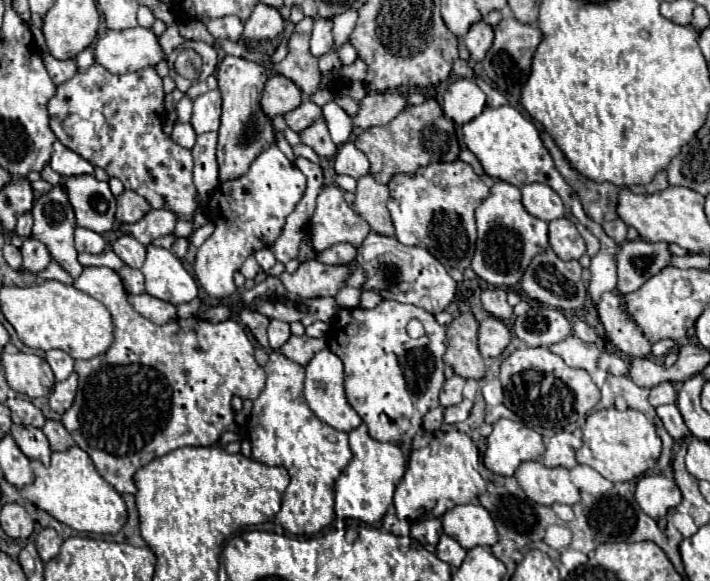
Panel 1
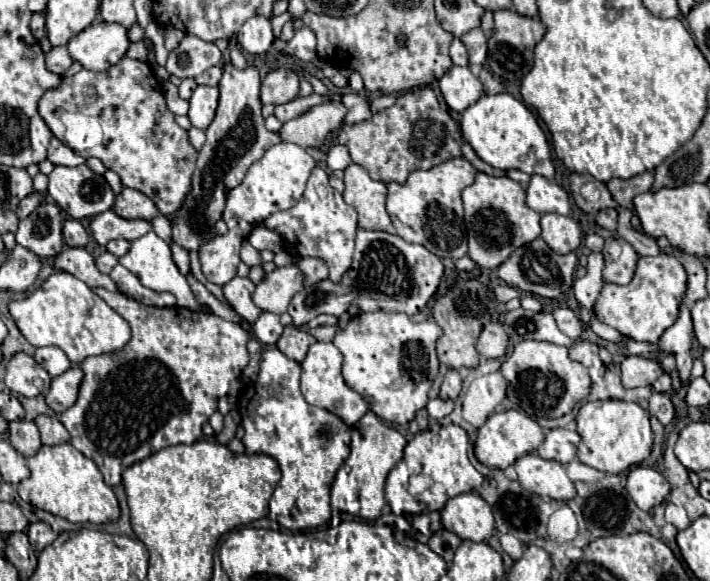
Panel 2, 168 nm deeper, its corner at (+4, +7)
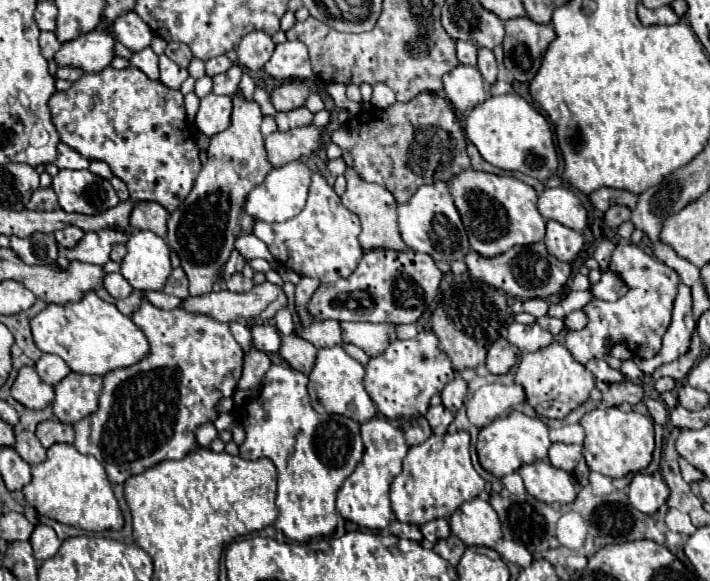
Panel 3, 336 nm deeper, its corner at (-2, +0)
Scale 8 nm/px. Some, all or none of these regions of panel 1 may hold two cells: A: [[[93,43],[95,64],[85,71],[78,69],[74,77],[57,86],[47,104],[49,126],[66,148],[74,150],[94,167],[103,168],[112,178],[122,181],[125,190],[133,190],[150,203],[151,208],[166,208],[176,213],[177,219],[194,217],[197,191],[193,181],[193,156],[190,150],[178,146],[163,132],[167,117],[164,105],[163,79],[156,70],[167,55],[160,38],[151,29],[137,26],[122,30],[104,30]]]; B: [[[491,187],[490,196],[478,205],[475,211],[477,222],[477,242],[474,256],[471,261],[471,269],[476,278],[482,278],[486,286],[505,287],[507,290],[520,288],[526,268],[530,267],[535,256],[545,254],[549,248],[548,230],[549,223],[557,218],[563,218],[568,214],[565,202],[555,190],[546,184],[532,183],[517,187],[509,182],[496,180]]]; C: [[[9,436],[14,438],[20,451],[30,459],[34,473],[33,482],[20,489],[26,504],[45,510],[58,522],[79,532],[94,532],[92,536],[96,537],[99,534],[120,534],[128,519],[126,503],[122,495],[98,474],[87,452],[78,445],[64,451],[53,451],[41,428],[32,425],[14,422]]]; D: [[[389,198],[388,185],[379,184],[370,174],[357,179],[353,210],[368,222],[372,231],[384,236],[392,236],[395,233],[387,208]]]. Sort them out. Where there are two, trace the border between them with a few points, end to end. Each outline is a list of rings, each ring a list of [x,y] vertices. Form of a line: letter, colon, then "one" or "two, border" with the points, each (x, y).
A: two, border (95, 63), (99, 63), (113, 73), (119, 74), (136, 71), (148, 66), (155, 67)
B: two, border (521, 187), (520, 199), (522, 205), (532, 215), (549, 222)
C: two, border (53, 451), (50, 454), (50, 462), (48, 464), (38, 459), (30, 461)
D: one

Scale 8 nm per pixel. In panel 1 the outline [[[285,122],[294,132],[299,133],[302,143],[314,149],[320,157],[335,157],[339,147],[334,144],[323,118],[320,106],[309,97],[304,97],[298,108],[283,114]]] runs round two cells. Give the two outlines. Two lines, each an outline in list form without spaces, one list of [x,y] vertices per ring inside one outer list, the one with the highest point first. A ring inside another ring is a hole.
[[[304,97],[302,103],[295,110],[283,114],[283,118],[286,120],[285,122],[287,122],[289,128],[296,133],[306,131],[306,128],[317,123],[321,117],[323,117],[323,113],[320,106],[309,100],[309,97]]]
[[[323,117],[319,118],[317,123],[312,124],[306,131],[299,133],[302,143],[314,149],[314,152],[320,157],[335,157],[339,147],[334,144],[332,137]]]

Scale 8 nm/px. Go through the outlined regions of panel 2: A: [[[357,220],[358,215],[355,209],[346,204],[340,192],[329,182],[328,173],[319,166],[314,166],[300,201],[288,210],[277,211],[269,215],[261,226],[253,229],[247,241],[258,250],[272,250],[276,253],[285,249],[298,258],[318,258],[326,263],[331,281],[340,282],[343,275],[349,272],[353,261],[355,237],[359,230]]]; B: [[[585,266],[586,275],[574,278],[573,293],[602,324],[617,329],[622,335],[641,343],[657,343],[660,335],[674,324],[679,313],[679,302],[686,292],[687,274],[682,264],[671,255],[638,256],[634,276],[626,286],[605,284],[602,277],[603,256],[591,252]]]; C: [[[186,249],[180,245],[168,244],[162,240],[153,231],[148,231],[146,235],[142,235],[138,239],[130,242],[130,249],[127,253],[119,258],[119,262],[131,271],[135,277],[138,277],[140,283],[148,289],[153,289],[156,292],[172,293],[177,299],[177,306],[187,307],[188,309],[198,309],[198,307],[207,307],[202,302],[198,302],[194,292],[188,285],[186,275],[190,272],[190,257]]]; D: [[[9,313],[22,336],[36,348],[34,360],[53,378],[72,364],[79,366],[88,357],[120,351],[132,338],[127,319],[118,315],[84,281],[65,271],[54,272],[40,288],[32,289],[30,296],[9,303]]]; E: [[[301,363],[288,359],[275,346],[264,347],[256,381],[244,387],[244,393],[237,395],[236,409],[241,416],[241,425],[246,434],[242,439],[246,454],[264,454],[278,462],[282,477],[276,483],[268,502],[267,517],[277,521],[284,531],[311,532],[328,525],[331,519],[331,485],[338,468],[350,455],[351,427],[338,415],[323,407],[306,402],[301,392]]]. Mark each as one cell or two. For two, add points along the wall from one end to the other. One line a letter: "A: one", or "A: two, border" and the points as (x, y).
A: two, border (261, 226), (274, 231), (281, 238), (284, 248)
B: two, border (605, 284), (593, 301), (593, 311)
C: two, border (170, 244), (172, 260), (185, 276)
D: two, border (36, 348), (46, 345), (57, 346), (73, 363)
E: one

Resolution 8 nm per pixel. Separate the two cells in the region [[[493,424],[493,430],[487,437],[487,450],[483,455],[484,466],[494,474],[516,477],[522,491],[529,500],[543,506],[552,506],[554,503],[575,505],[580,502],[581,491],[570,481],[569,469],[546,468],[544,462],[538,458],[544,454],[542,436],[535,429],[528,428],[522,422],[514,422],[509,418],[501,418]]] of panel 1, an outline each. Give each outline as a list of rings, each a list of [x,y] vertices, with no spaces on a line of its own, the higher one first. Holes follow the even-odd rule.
[[[501,418],[487,437],[484,466],[494,474],[512,476],[522,462],[538,461],[544,454],[542,436],[522,422]]]
[[[522,462],[513,474],[529,500],[543,506],[554,503],[575,505],[581,491],[570,481],[569,469],[546,468],[544,462]]]

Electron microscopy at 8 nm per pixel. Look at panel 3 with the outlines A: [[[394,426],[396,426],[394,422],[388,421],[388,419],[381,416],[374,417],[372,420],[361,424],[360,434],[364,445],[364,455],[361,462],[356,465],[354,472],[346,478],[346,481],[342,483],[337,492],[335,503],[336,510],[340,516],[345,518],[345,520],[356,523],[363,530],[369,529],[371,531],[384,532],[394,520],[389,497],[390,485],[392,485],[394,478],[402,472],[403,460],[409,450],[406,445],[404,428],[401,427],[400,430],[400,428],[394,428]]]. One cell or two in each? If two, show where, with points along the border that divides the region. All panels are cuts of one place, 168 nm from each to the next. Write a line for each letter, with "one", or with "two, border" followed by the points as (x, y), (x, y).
A: one

